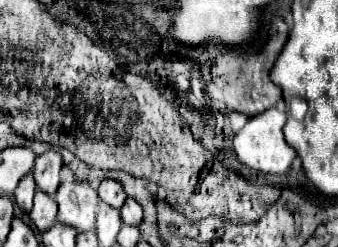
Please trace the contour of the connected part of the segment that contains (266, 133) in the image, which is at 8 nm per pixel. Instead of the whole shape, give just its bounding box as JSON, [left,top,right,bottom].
[234,107,296,175]

